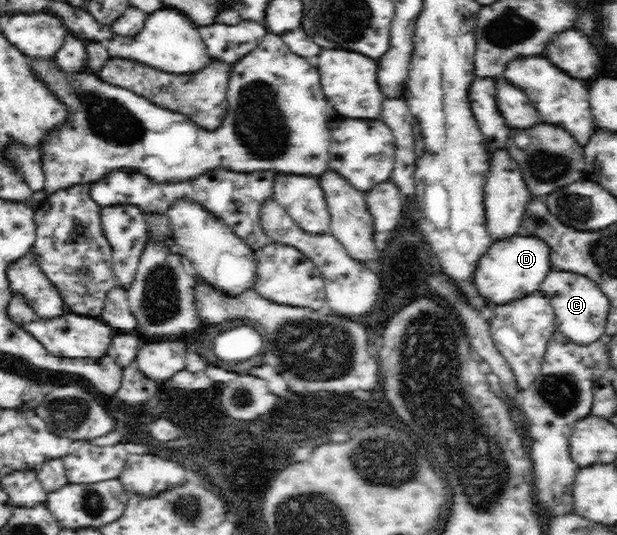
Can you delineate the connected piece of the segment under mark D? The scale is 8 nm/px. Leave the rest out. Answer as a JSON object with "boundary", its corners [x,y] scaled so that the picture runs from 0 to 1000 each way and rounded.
{"boundary":[[[836,437],[827,445],[804,450],[788,473],[781,473],[767,512],[767,535],[773,548],[796,572],[820,568],[827,563],[875,546],[875,533],[890,508],[891,464],[875,452],[875,445],[853,445],[853,437]]]}

